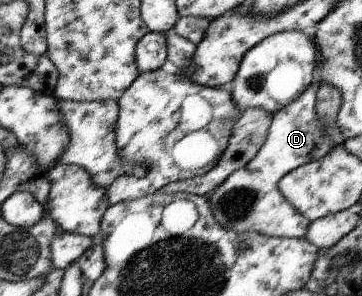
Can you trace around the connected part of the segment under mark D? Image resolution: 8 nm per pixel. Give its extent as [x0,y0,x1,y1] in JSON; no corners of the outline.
[208,82,335,238]

